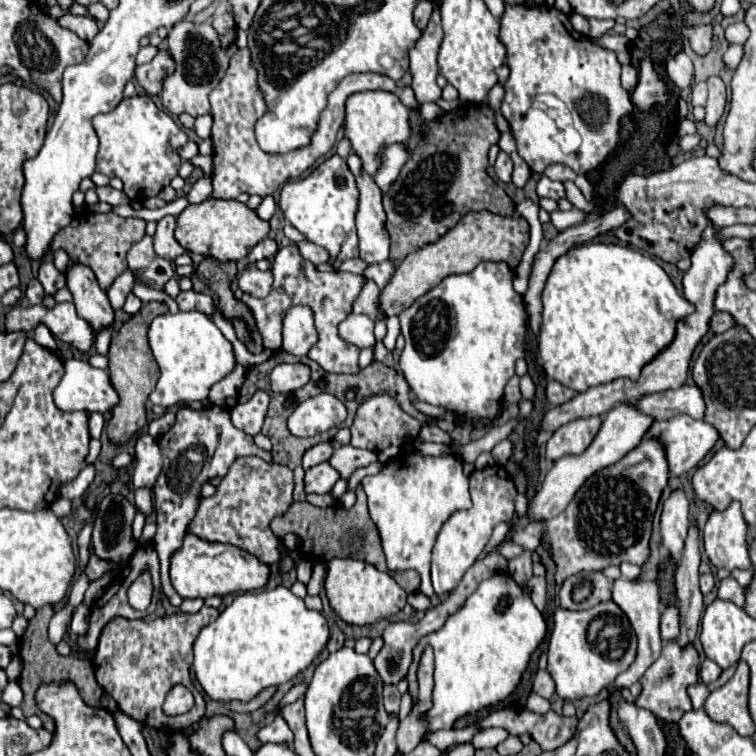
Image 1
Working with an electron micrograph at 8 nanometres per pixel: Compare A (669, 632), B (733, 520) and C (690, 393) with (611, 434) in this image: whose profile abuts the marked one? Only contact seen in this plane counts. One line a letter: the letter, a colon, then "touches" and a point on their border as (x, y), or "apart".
A: apart
B: apart
C: touches (643, 412)

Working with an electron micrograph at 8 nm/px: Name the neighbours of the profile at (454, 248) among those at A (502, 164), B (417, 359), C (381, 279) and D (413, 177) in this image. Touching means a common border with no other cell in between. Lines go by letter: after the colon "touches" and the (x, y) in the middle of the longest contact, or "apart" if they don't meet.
A: apart
B: touches (453, 274)
C: touches (390, 277)
D: touches (454, 226)

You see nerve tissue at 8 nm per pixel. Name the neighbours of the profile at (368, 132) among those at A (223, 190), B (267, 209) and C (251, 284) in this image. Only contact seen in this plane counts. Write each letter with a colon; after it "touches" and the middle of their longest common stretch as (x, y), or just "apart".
A: touches (360, 92)
B: apart
C: apart

